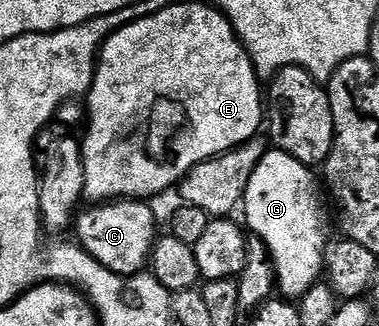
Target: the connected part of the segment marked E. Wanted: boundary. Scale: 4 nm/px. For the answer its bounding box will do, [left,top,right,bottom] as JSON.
[81,28,264,200]

